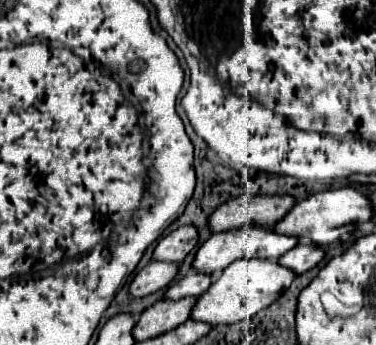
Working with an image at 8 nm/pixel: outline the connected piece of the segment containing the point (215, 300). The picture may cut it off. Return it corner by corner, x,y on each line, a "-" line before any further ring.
235,260
227,266
209,286
205,294
191,308
191,320
215,324
235,324
255,316
259,310
271,306
293,282
295,274
291,270
279,266
277,262
263,262
263,260

